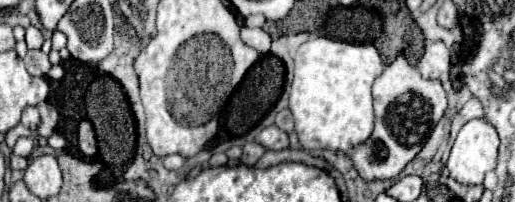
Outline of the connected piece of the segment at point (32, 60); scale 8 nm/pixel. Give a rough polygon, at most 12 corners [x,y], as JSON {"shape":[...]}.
{"shape":[[29,50],[25,66],[33,76],[51,68],[45,52]]}

